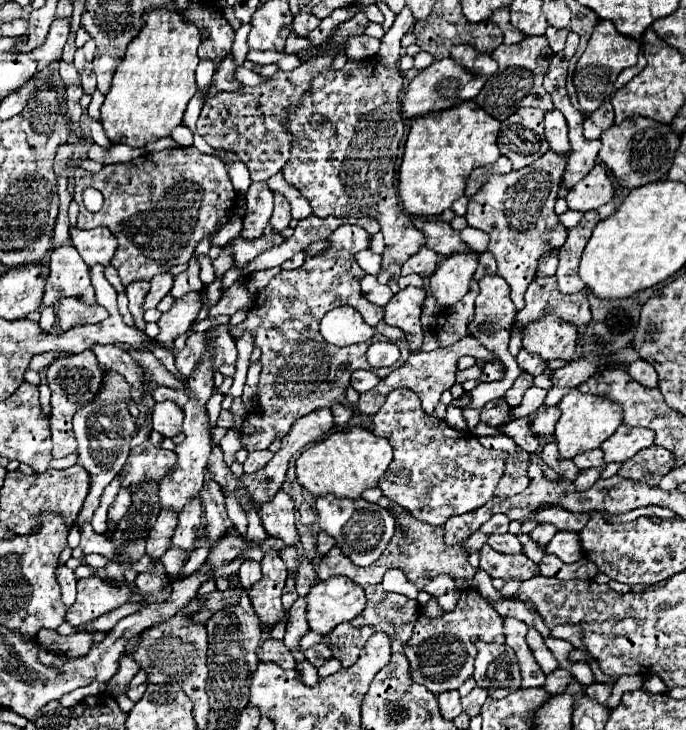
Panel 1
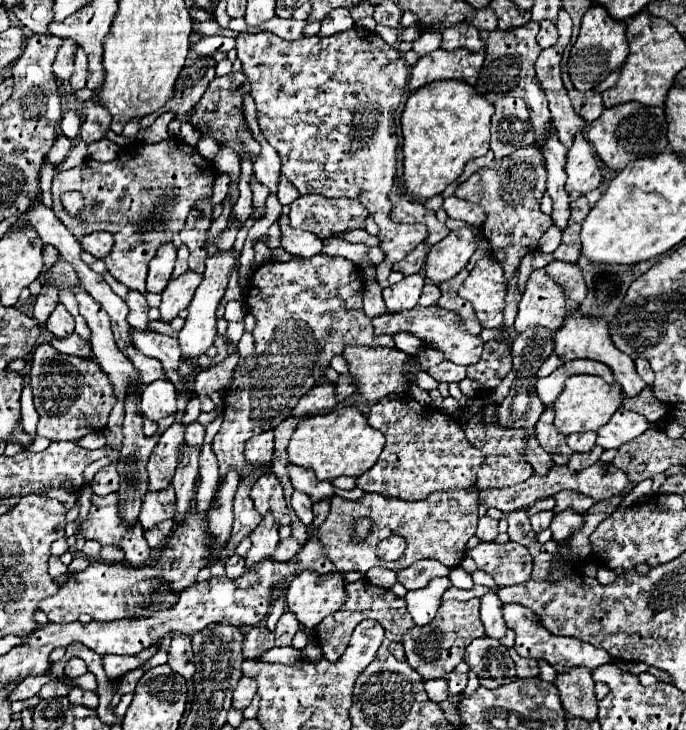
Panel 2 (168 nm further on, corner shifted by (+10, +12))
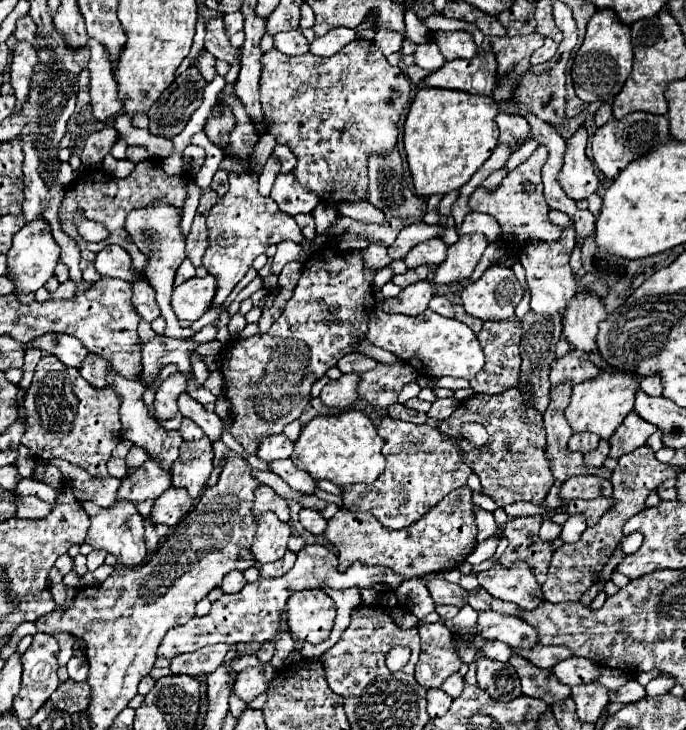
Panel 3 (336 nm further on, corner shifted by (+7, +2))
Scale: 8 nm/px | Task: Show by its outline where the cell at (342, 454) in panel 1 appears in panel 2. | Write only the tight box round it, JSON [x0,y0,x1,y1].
[286,408,384,480]

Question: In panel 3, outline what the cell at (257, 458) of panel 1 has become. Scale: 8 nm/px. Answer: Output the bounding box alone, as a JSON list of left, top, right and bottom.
[257,432,293,462]

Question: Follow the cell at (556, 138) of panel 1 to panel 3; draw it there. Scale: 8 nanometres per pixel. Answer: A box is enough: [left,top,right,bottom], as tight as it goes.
[519,228,577,314]

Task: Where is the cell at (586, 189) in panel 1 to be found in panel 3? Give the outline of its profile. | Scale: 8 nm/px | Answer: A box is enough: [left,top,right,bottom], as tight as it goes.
[559,126,599,200]

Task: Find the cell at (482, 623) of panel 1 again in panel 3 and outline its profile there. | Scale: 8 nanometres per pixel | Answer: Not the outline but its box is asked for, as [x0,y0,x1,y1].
[415,624,463,688]

